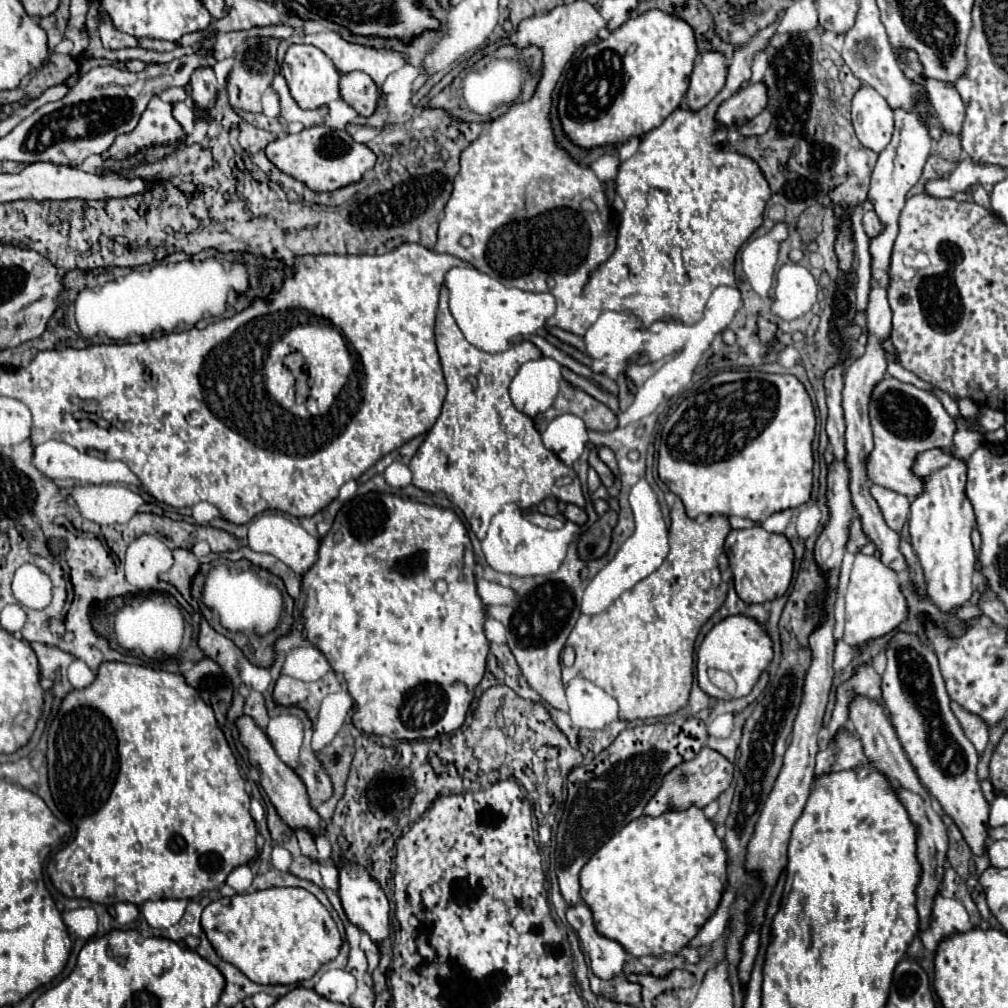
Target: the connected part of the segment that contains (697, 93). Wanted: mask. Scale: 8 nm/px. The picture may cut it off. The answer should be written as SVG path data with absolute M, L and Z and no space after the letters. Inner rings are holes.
M705 51L701 53L699 65L695 63L691 73L691 85L687 91L689 109L697 111L705 107L725 85L727 77L727 63L725 55L719 51Z

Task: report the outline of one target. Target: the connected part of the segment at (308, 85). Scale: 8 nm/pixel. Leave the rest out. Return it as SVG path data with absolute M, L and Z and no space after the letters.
M313 45L289 47L283 61L283 77L287 79L289 91L297 101L297 105L301 105L301 109L319 109L329 105L331 101L341 101L341 89L339 89L341 73L333 65L333 61Z

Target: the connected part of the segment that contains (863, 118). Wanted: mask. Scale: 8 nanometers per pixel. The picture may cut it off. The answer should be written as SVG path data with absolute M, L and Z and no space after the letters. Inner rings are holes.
M861 87L853 97L851 115L861 145L881 153L893 135L893 111L887 101L875 89Z

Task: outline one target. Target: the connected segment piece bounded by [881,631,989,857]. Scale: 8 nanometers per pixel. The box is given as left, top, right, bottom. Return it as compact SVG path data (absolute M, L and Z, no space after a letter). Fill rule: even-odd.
M897 631L891 637L889 647L887 647L887 669L883 673L881 689L883 689L883 701L889 709L897 737L899 737L905 753L909 755L911 763L915 765L921 783L941 803L943 811L955 821L955 825L959 827L959 831L965 837L971 851L977 857L983 855L987 851L985 843L987 843L987 837L989 837L985 833L987 819L989 819L989 803L985 801L985 797L981 793L981 785L979 785L979 777L977 777L977 751L975 751L973 743L965 737L955 713L949 707L951 699L949 699L947 689L945 689L945 681L941 677L937 655L933 653L933 649L923 645L919 641L919 637Z

